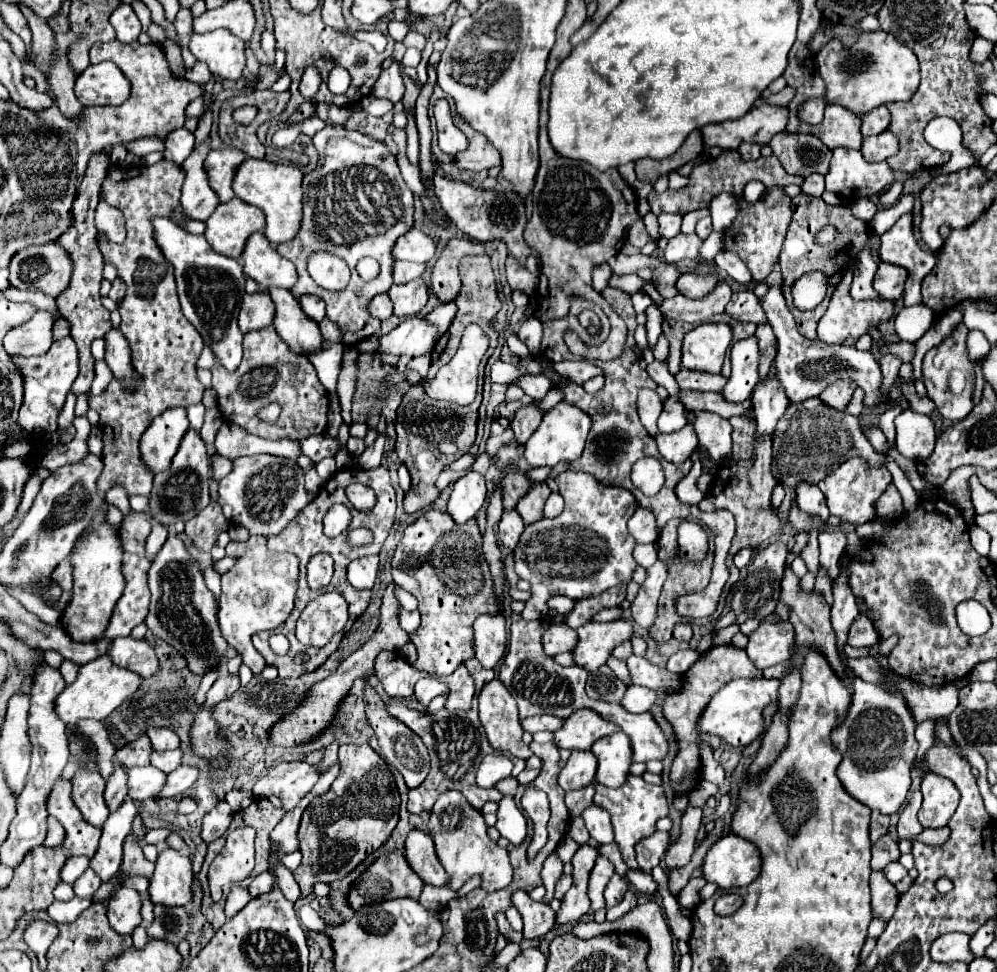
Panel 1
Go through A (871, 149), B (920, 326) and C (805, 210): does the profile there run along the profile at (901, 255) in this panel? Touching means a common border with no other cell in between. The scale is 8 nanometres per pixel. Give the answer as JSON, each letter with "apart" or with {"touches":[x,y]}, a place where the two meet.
{"A":"apart","B":{"touches":[912,306]},"C":{"touches":[878,248]}}

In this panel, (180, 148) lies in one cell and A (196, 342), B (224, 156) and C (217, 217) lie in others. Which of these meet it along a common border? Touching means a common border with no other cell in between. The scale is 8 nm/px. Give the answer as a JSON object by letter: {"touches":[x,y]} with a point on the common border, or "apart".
{"A":{"touches":[172,160]},"B":"apart","C":"apart"}

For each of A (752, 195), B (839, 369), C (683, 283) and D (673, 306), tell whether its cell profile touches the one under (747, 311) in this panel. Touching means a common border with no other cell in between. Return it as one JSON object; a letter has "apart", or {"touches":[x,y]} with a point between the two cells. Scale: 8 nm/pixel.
{"A":"apart","B":{"touches":[764,312]},"C":"apart","D":{"touches":[729,301]}}

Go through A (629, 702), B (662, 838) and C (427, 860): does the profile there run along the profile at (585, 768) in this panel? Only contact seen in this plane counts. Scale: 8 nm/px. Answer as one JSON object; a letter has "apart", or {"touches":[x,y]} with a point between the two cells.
{"A":"apart","B":"apart","C":"apart"}

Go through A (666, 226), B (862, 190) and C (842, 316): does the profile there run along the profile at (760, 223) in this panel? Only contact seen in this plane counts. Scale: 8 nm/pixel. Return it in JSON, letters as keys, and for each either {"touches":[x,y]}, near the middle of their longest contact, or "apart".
{"A":"apart","B":"apart","C":"apart"}

